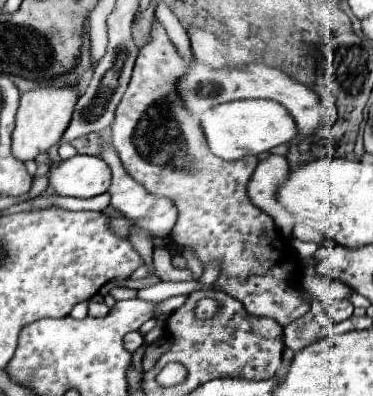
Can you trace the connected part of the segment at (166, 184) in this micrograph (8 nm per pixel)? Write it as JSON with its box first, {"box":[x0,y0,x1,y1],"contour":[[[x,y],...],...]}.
{"box":[111,21,311,325],"contour":[[[157,21],[151,31],[151,41],[139,51],[131,83],[115,111],[115,121],[111,125],[111,143],[119,153],[127,173],[137,183],[141,183],[151,195],[167,197],[175,203],[179,211],[179,223],[175,223],[173,227],[171,233],[173,241],[181,247],[191,247],[195,255],[201,259],[201,263],[217,259],[221,261],[221,275],[215,283],[219,291],[225,291],[227,295],[239,299],[251,315],[271,317],[279,325],[289,325],[311,309],[311,303],[303,299],[301,293],[297,291],[299,259],[291,245],[285,251],[277,249],[281,235],[273,219],[261,209],[257,209],[247,195],[247,183],[257,167],[257,157],[223,161],[209,151],[209,145],[203,137],[197,117],[193,117],[187,111],[177,91],[179,77],[183,77],[185,71],[187,71],[185,61],[179,57],[163,25]]]}

